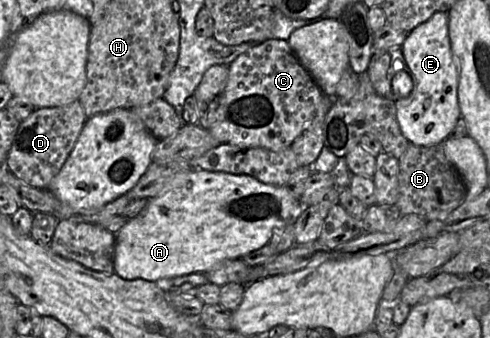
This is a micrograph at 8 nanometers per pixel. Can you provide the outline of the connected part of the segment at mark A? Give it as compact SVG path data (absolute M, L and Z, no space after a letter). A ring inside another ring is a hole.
M190 169L177 173L157 196L148 199L149 202L146 208L137 216L129 219L115 234L114 273L126 280L144 279L156 282L159 279L173 278L191 273L205 273L221 261L239 259L254 250L262 248L269 243L276 229L283 227L290 222L295 222L303 209L300 198L294 197L286 189L285 185L274 186L264 184L254 177L246 174L230 174L203 169Z

